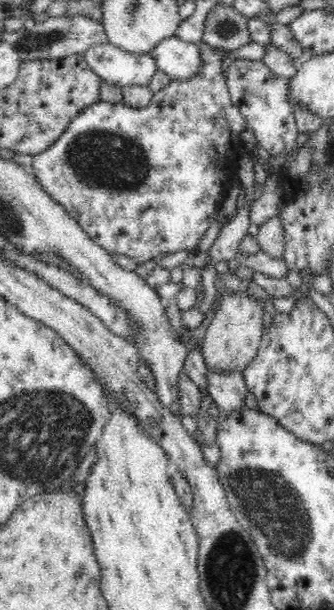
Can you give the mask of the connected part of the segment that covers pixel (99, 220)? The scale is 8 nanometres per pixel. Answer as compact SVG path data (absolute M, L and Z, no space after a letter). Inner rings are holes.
M203 42L199 45L202 70L189 80L171 78L165 88L153 94L149 106L133 108L124 102L98 101L83 108L65 128L65 132L45 152L33 157L31 172L45 192L80 224L80 227L101 248L109 253L126 255L137 265L162 255L196 250L219 214L219 198L215 190L205 192L203 186L221 184L221 152L223 146L243 144L241 136L248 129L247 119L230 99L230 90L223 71L222 49Z

